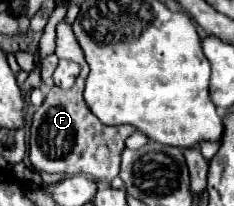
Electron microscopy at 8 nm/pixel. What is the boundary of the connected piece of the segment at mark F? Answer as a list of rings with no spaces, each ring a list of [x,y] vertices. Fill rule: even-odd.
[[[58,23],[56,27],[55,54],[59,59],[78,61],[82,67],[82,73],[72,89],[64,91],[54,87],[46,95],[40,109],[34,113],[32,125],[30,125],[30,163],[38,171],[68,173],[68,175],[84,173],[94,177],[96,181],[110,183],[120,171],[120,151],[124,149],[124,139],[132,135],[136,129],[132,125],[106,127],[88,109],[82,97],[82,91],[84,91],[84,83],[90,67],[84,59],[84,51],[80,49],[80,43],[72,33],[72,27],[66,23]]]

